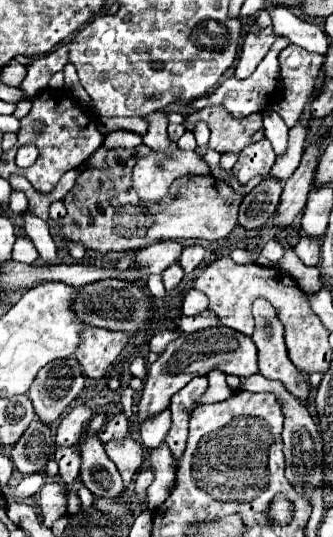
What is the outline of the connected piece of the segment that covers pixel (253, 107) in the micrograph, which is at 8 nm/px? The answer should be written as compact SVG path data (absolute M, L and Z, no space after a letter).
M279 38L277 44L271 46L271 50L267 52L267 56L261 60L261 64L257 66L257 70L255 70L249 78L237 80L235 76L231 76L231 78L223 80L221 86L219 86L213 94L209 94L207 98L193 100L193 102L191 102L193 110L201 110L203 106L219 106L219 104L223 104L233 118L245 118L245 116L249 116L249 114L253 114L253 112L261 112L261 108L265 108L265 106L269 104L269 100L271 100L273 96L277 96L277 90L279 90L279 88L277 88L277 84L279 84L279 62L277 62L277 56L279 56L279 52L281 52L285 46L289 46L287 38Z

